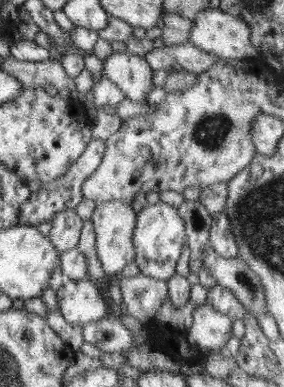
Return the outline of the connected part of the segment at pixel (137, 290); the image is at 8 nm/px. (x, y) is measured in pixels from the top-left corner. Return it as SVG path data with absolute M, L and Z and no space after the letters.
M141 274L135 278L119 277L119 283L126 311L130 316L142 319L146 326L150 326L168 297L168 283Z

